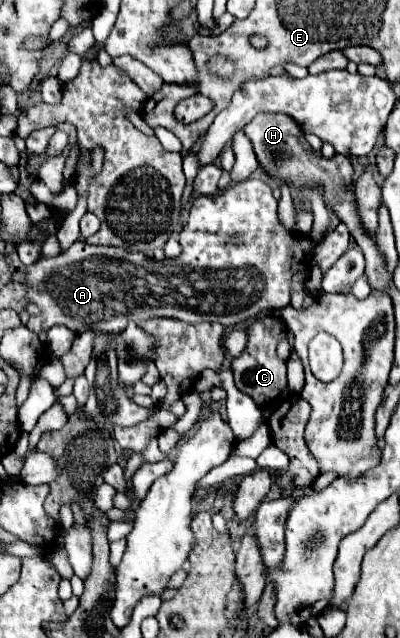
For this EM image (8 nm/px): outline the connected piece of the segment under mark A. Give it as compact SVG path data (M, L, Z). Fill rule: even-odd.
M249 178L249 180L243 180L239 184L235 184L233 188L227 188L223 192L217 192L217 194L211 194L211 196L197 196L191 204L191 214L189 214L189 220L187 224L183 226L181 234L179 234L179 244L181 244L181 254L173 260L161 260L157 262L155 258L147 256L147 254L141 254L141 252L131 252L131 250L121 250L121 248L113 248L113 246L93 246L93 244L87 244L87 242L73 242L71 248L67 252L61 252L59 256L55 258L43 258L35 264L31 264L27 268L27 292L29 292L29 298L31 302L39 304L39 308L43 310L41 316L31 316L25 326L29 326L29 330L35 330L35 334L39 334L41 330L49 330L51 326L55 324L63 324L67 326L69 330L73 330L75 334L79 332L85 332L85 330L103 330L103 332L121 332L127 322L145 322L149 318L177 318L181 322L189 322L189 324L201 324L201 322L219 322L223 326L235 326L239 322L247 322L251 318L257 318L261 312L265 310L279 310L279 308L285 308L289 306L289 292L291 292L291 278L295 274L295 268L291 266L291 260L293 260L293 252L297 250L297 246L309 246L307 240L299 240L299 236L287 232L279 220L277 220L277 200L273 198L271 194L271 188L261 182L261 180L255 180L255 178Z

